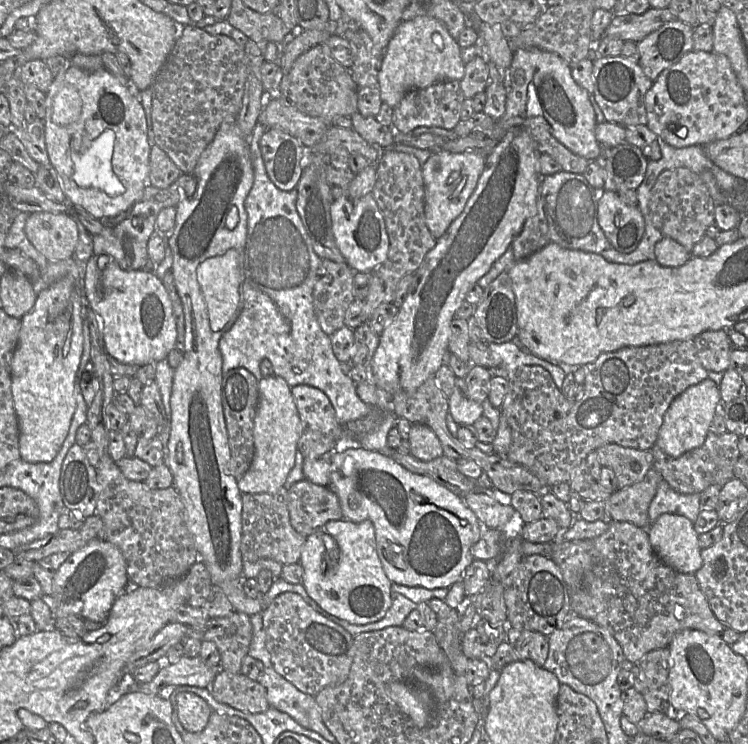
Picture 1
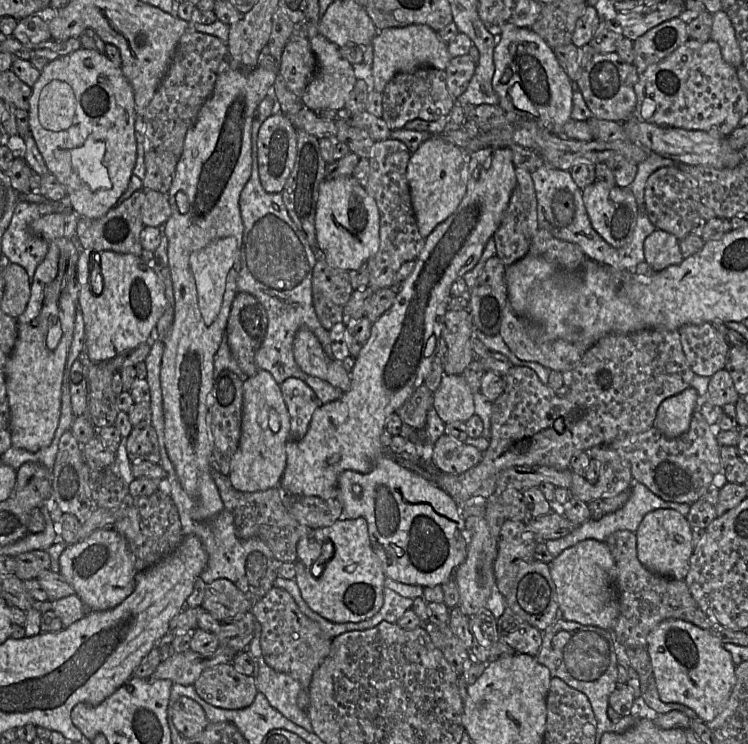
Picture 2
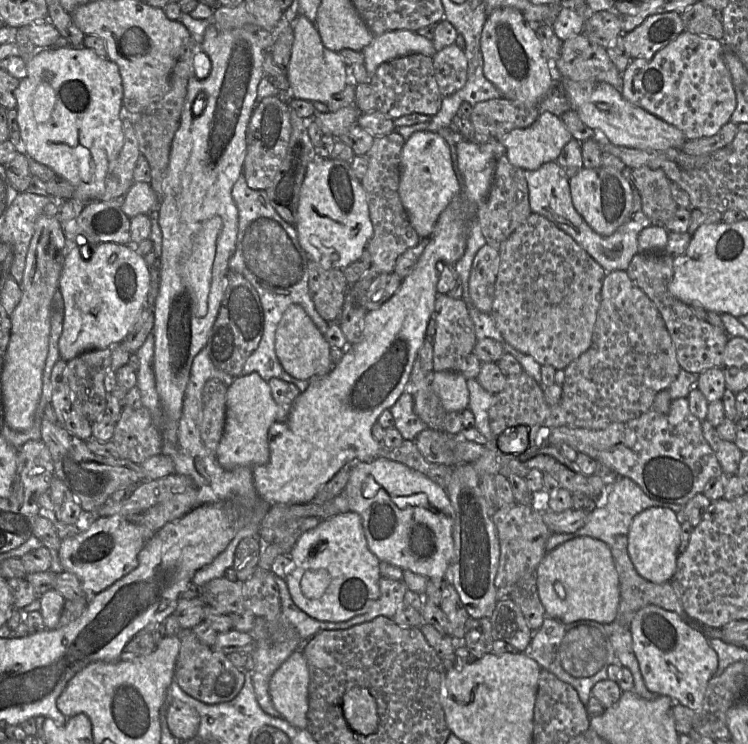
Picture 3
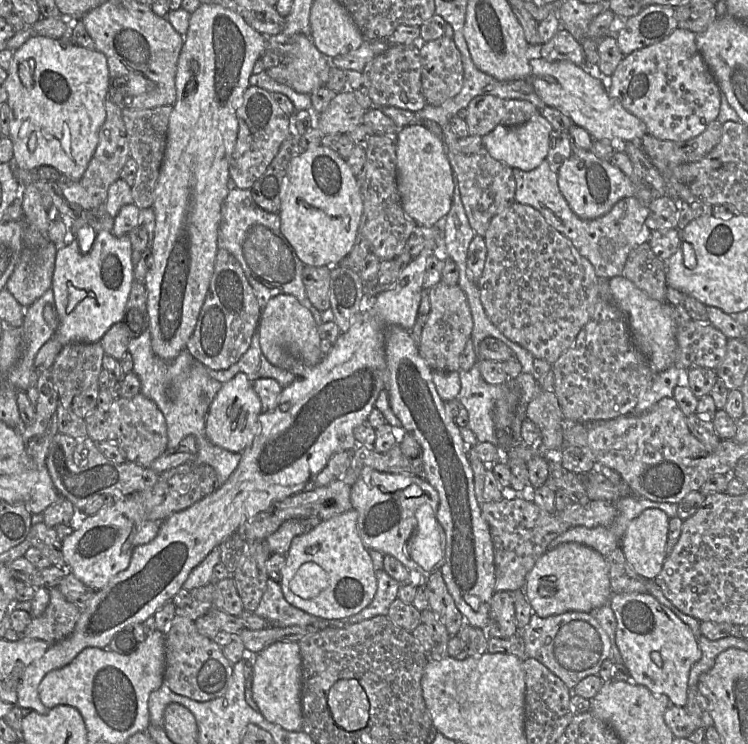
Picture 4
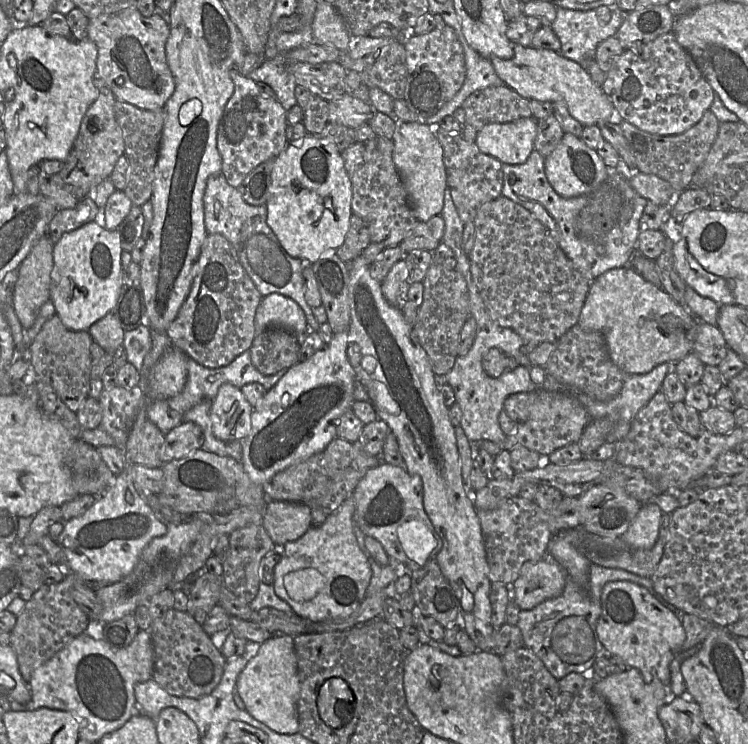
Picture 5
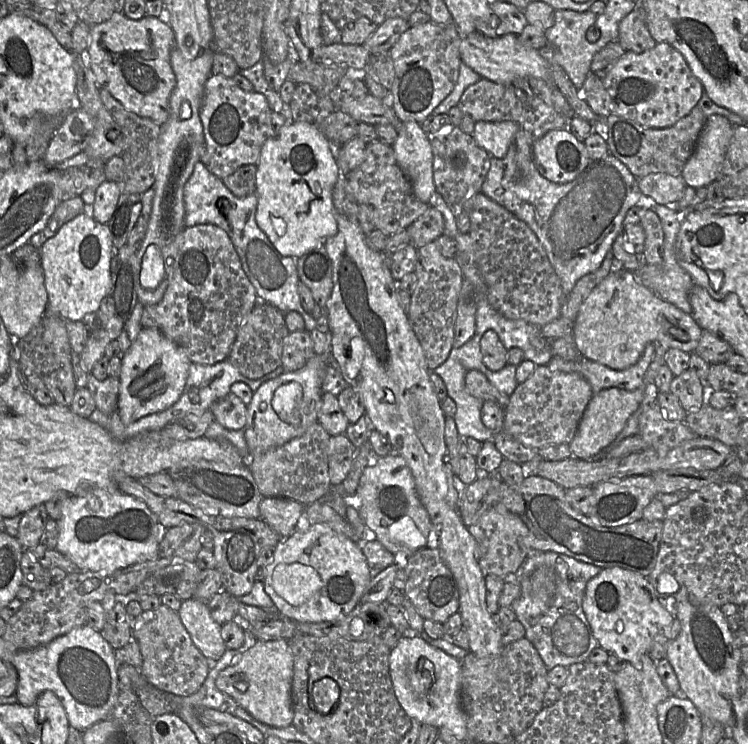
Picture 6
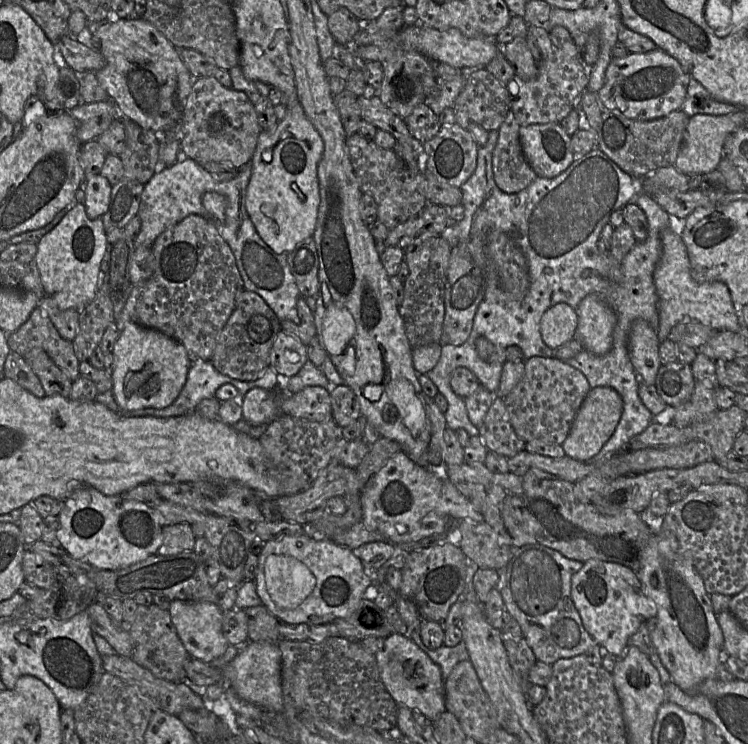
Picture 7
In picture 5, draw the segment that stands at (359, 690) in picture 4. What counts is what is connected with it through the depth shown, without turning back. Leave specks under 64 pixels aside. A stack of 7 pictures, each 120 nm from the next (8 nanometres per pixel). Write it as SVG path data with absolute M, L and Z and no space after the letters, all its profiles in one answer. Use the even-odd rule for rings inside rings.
M332 677L320 687L317 707L323 722L331 728L347 725L353 718L356 700L349 684L341 677Z

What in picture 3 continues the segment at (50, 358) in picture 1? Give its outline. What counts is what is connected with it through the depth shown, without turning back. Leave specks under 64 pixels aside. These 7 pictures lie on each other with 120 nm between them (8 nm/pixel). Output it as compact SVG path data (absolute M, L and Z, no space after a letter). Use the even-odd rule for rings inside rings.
M40 215L26 256L21 282L22 297L11 315L11 336L1 375L5 423L14 430L26 431L34 422L42 395L43 372L50 339L51 302L57 290L65 258L66 237L57 217Z

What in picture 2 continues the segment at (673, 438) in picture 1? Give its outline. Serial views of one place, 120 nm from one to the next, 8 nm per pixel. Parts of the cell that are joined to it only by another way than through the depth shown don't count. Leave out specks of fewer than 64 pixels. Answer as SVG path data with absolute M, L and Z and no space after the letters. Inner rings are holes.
M690 387L659 405L654 427L667 438L677 438L689 429L695 410L698 410L698 393Z

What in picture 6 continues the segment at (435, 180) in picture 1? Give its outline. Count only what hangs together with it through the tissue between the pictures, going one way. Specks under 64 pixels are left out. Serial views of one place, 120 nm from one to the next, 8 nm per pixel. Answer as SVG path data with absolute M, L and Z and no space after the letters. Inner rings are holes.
M401 122L393 151L396 161L412 184L416 197L424 202L439 195L433 179L433 152L430 138L417 122Z

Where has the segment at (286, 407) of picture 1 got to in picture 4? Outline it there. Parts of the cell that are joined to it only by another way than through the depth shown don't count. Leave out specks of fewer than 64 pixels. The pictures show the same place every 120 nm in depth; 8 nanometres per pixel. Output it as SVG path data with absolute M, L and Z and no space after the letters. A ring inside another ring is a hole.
M238 373L222 385L210 404L205 417L206 435L214 445L230 452L242 453L253 443L261 413L261 401L253 388L253 382L244 373Z

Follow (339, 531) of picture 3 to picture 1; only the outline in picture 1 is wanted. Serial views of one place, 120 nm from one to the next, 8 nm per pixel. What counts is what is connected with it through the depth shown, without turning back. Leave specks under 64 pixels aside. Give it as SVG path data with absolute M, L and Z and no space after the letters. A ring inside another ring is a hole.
M340 519L340 520L330 521L330 522L326 523L326 525L323 527L323 529L321 531L313 533L311 535L309 535L308 537L306 537L299 564L303 568L302 584L304 586L306 592L308 593L308 595L322 609L324 609L328 613L330 613L340 619L346 620L349 623L355 624L355 625L366 625L366 624L377 622L377 621L381 620L385 616L385 614L387 613L389 608L391 607L391 604L392 604L392 599L391 599L392 582L389 580L389 578L385 574L382 564L381 564L381 561L380 561L379 556L377 554L376 540L375 540L375 529L374 529L374 525L369 520L365 520L360 523L354 523L354 522L345 520L345 519ZM321 533L326 533L326 534L330 535L334 539L334 541L337 545L338 559L337 559L336 565L332 569L325 566L325 564L326 564L326 546L324 545L324 539L323 539Z

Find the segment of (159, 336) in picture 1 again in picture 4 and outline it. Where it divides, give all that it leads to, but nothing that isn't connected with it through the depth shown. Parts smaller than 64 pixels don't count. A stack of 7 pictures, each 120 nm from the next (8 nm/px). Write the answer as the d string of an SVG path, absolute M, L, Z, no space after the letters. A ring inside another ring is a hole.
M108 231L97 233L87 253L80 251L75 238L58 248L51 289L59 326L35 356L34 367L38 375L51 368L56 356L67 344L100 342L111 326L122 321L135 281L132 252L127 236L116 236Z

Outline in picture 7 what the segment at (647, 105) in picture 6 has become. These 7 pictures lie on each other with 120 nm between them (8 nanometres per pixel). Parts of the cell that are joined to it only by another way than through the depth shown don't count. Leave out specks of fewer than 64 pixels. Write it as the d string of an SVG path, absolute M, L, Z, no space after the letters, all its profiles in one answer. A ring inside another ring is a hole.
M656 47L647 53L628 53L624 58L613 59L597 95L604 110L618 110L630 119L654 120L680 110L690 78L676 58Z

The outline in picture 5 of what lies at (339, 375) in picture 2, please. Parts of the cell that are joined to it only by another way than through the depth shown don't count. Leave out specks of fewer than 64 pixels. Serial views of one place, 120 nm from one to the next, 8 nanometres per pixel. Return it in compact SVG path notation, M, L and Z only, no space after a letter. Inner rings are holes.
M279 293L263 297L256 309L256 335L271 327L290 331L298 339L310 331L302 308L293 299Z

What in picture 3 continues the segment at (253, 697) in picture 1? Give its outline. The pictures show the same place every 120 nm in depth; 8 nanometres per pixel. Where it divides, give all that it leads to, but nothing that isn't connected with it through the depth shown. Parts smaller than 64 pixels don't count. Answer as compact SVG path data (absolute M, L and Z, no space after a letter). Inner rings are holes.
M182 629L177 637L180 649L175 663L174 681L193 698L206 704L219 704L233 700L241 691L245 675L236 668L227 655L200 642L192 629Z

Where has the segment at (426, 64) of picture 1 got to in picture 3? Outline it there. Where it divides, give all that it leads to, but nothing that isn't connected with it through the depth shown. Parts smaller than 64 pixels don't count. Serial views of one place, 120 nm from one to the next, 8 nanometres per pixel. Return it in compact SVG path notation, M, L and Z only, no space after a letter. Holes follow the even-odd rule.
M393 30L374 36L364 48L364 63L369 81L377 67L388 60L410 53L432 57L436 49L432 41L411 30Z

